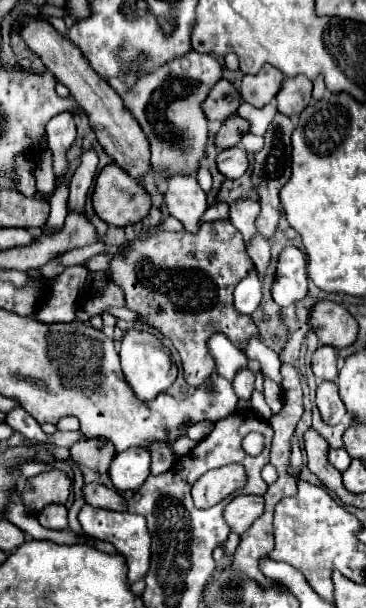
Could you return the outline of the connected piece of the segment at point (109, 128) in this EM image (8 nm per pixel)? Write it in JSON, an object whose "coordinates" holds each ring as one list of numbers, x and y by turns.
{"coordinates":[[21,18,21,20,25,22,25,28,21,30,23,40,43,60,47,70,61,84,65,84,69,88,69,92,75,98,75,102,87,112,89,124,95,130,99,144,115,160,115,164,119,168,123,168,135,180,143,180,147,174,151,174,153,168,151,168,149,140,147,140,143,128,139,128,139,122,125,108,125,104,119,98,119,94,107,84,107,80,103,80,103,76,99,76,91,68,91,64,81,54,81,50,75,44,71,44,71,40,63,38,61,34,57,34,51,24,47,24,43,20,35,20,35,18]]}

